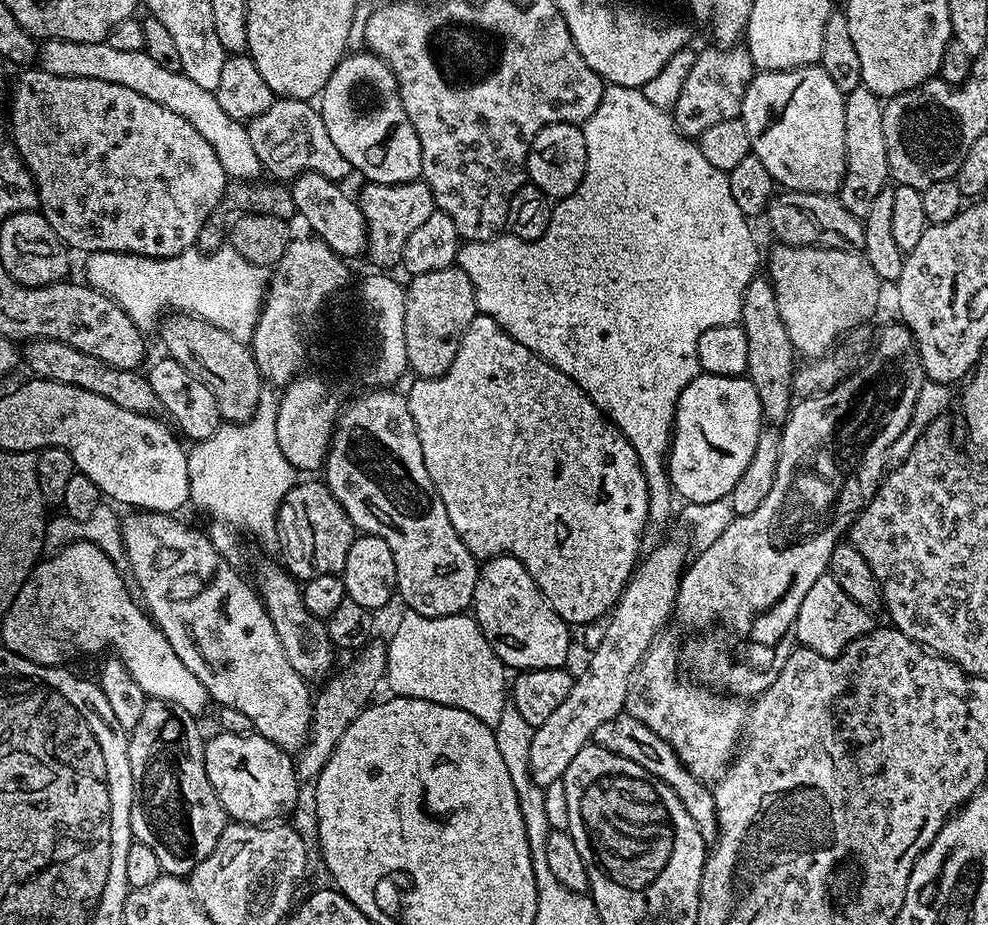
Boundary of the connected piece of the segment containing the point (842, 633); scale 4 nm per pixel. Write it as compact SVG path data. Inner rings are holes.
M831 574L815 577L813 584L804 592L800 609L795 609L794 633L801 645L823 656L838 656L852 640L872 631L874 621L869 609L846 594Z

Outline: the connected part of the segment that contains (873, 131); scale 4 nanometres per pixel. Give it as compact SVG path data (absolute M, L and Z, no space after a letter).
M866 87L855 88L844 97L846 110L846 150L848 151L848 169L844 182L840 186L838 198L858 217L865 217L880 192L885 191L889 183L888 151L886 150L886 134L882 126L884 110L881 97L876 96Z

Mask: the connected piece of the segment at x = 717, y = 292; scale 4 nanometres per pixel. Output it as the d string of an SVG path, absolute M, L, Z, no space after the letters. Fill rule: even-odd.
M613 87L601 100L594 115L582 124L584 139L589 142L594 141L594 147L590 152L590 164L594 169L594 175L587 186L565 195L561 199L564 201L555 205L552 224L546 230L544 237L541 240L520 240L515 234L504 234L491 242L468 242L461 247L458 257L459 267L464 269L464 273L474 286L477 309L485 316L493 316L504 327L505 332L509 332L518 342L522 342L532 352L537 352L549 364L553 364L560 372L569 376L596 403L596 407L619 428L620 433L636 447L638 458L648 476L648 521L644 527L644 536L640 539L640 547L645 553L653 552L660 545L662 537L667 533L664 531L672 520L672 507L678 503L672 480L668 477L668 453L670 437L674 431L676 403L680 400L684 387L702 372L696 347L702 334L706 334L714 326L735 324L743 319L744 295L755 277L754 272L760 258L756 250L756 240L749 226L751 223L744 217L742 210L738 210L738 202L734 202L730 194L727 173L710 166L710 162L706 162L706 154L702 154L699 143L692 141L691 144L672 125L672 120L668 115L665 109L650 102L641 89ZM612 168L630 168L636 174L636 200L646 198L646 208L638 206L636 208L638 214L620 212L620 209L616 208L616 196L614 196L614 202L610 198L600 196L600 193L603 193L608 186L607 181Z

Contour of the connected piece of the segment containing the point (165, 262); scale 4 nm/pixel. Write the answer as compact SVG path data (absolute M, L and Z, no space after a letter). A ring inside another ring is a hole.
M231 246L220 248L209 256L196 251L191 247L167 258L137 256L135 252L93 252L87 257L86 280L91 287L105 292L120 304L125 314L142 330L155 329L165 315L164 308L172 307L172 310L197 314L234 334L234 338L251 341L266 297L265 269L242 258Z

